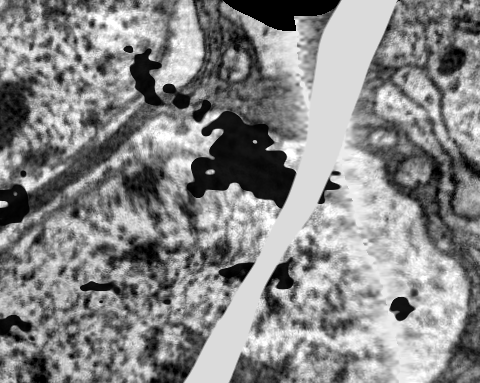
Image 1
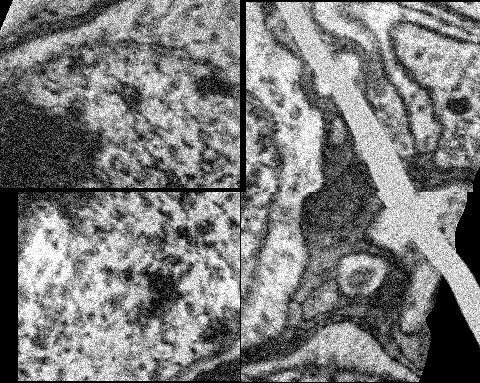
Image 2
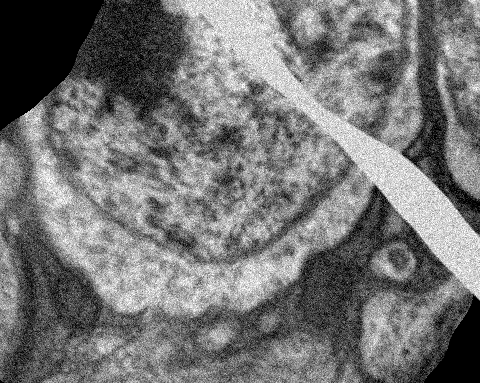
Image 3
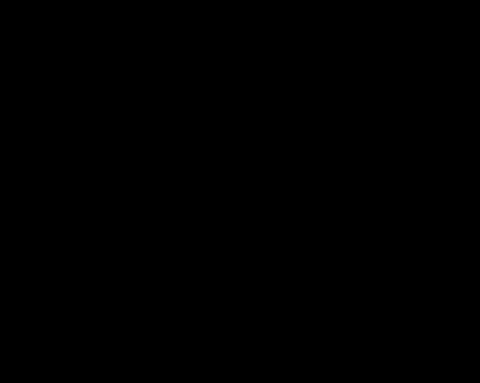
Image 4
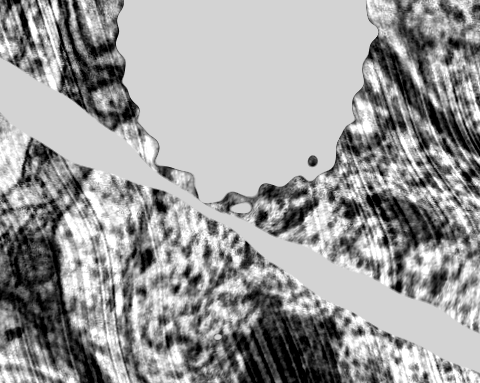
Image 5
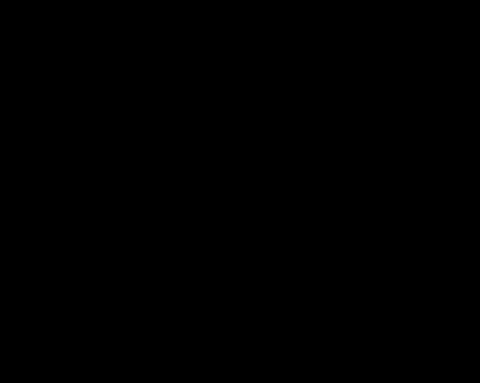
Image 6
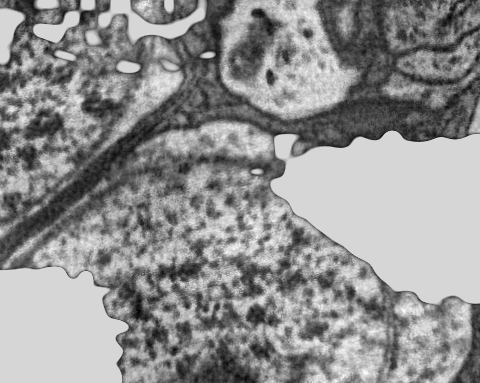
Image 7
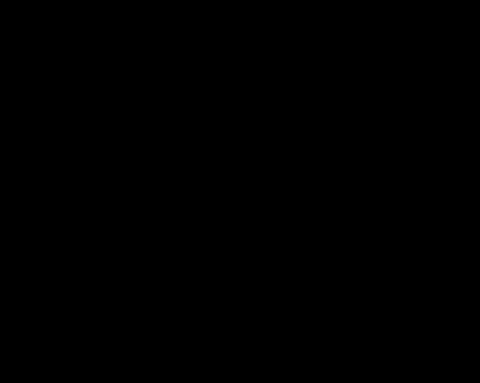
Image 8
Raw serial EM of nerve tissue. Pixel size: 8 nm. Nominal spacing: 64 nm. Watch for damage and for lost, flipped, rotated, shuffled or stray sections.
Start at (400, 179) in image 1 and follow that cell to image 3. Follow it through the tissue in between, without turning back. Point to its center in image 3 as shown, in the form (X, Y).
(213, 337)

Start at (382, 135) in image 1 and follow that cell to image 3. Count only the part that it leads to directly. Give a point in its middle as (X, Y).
(268, 321)

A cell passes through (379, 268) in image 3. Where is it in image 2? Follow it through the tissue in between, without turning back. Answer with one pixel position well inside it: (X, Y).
(360, 273)

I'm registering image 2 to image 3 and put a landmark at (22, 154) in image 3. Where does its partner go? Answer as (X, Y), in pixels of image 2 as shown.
(70, 15)

